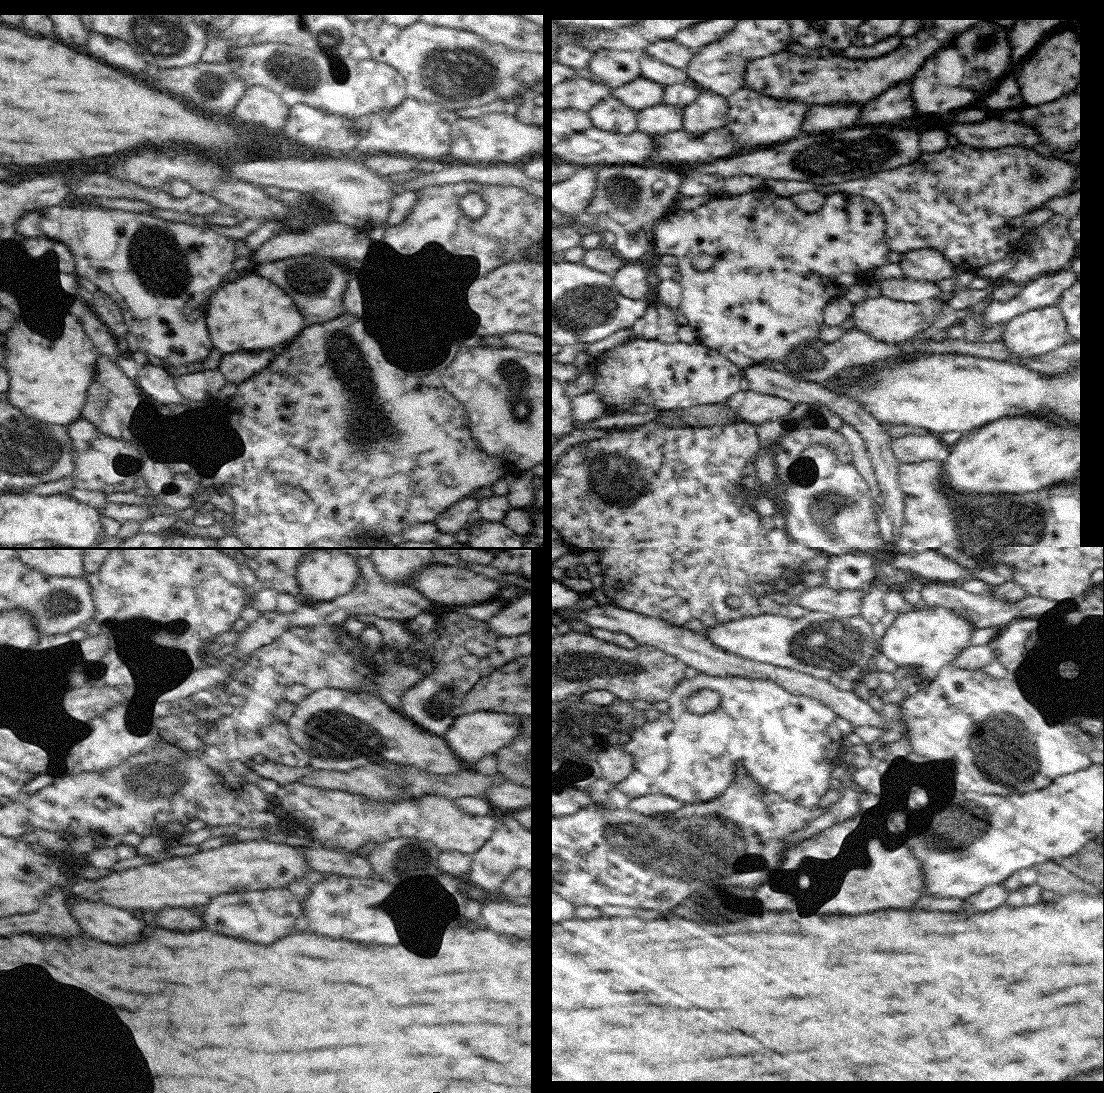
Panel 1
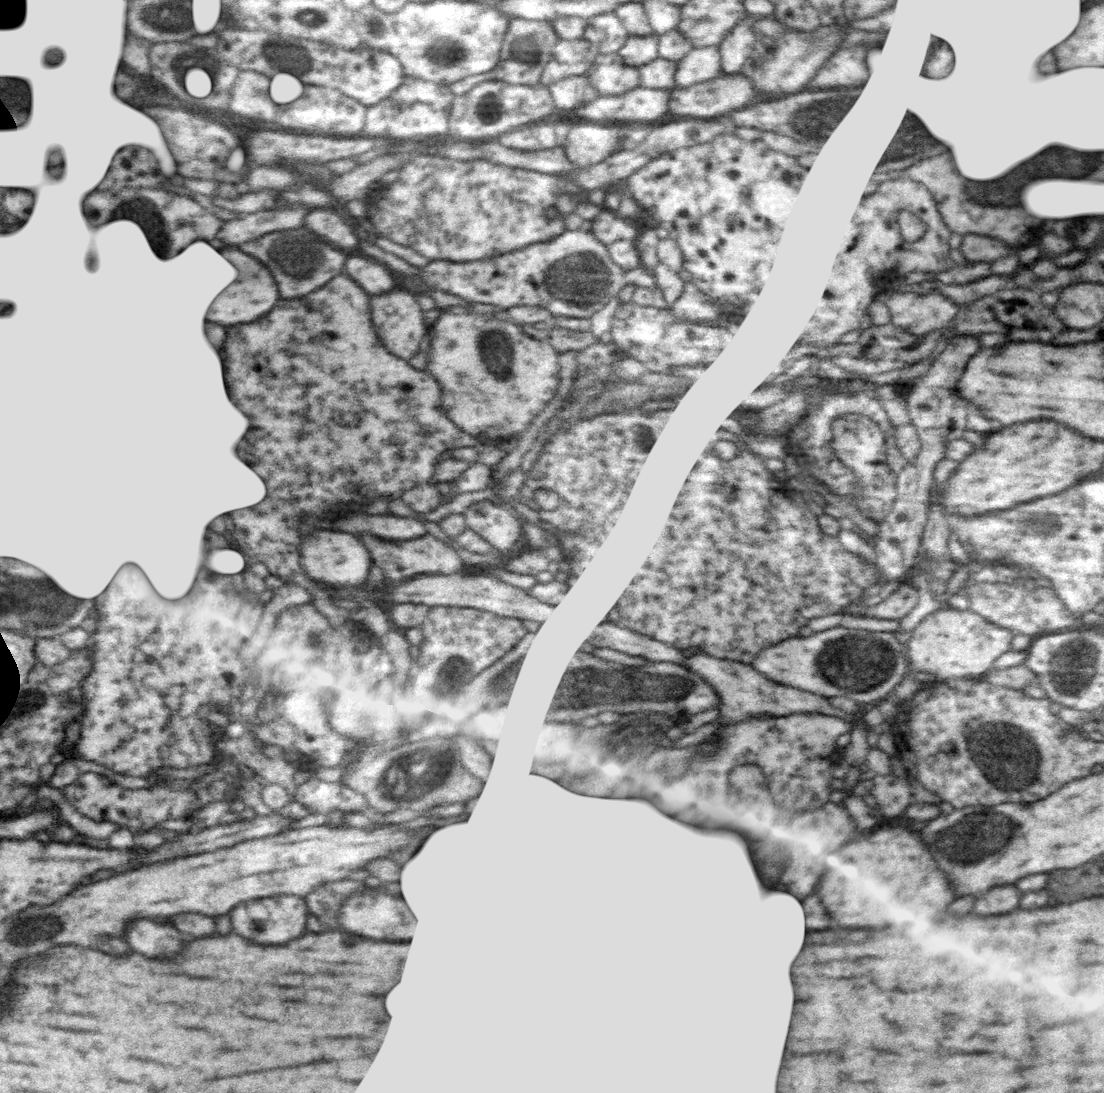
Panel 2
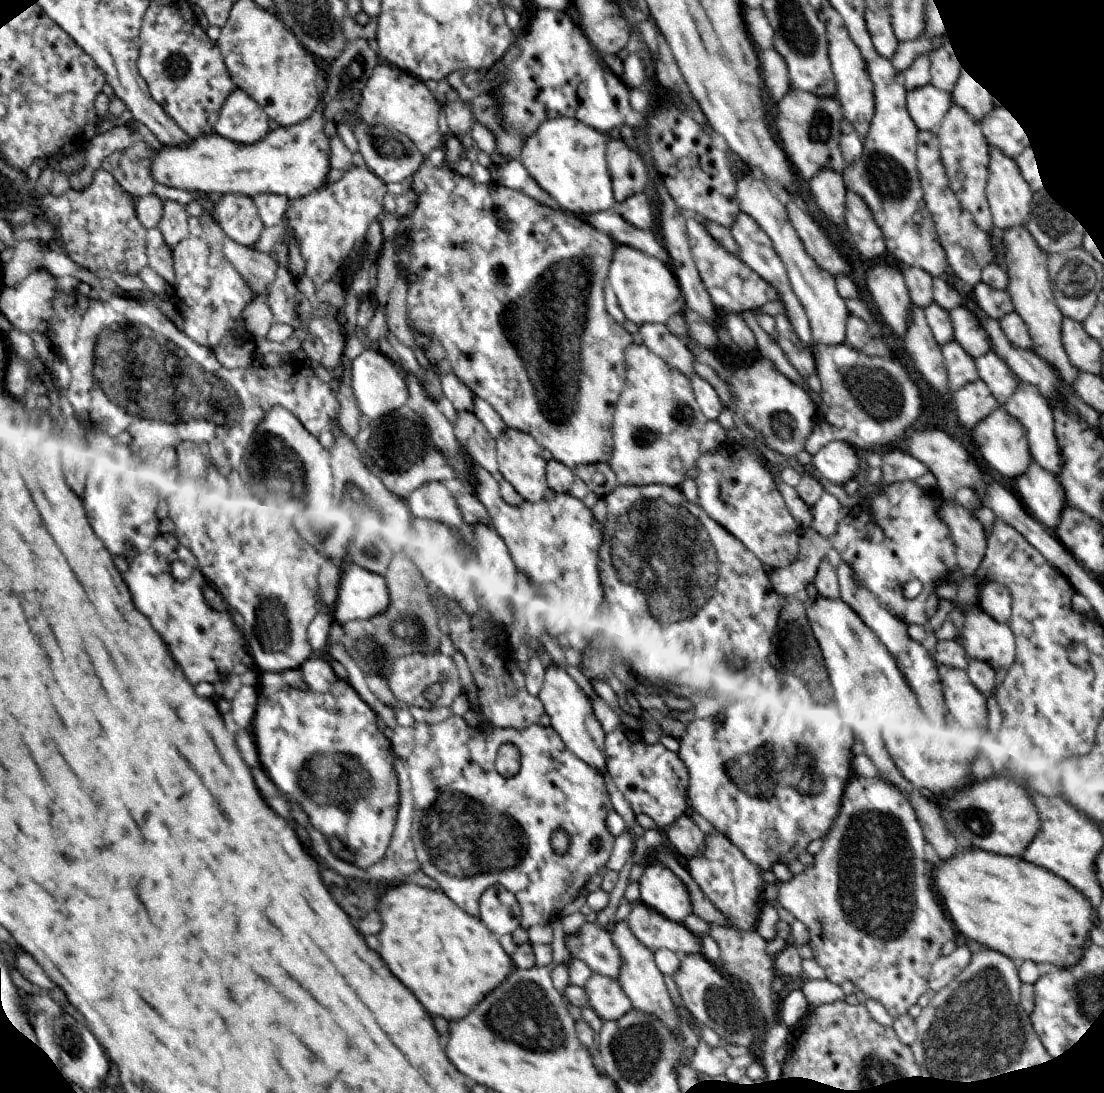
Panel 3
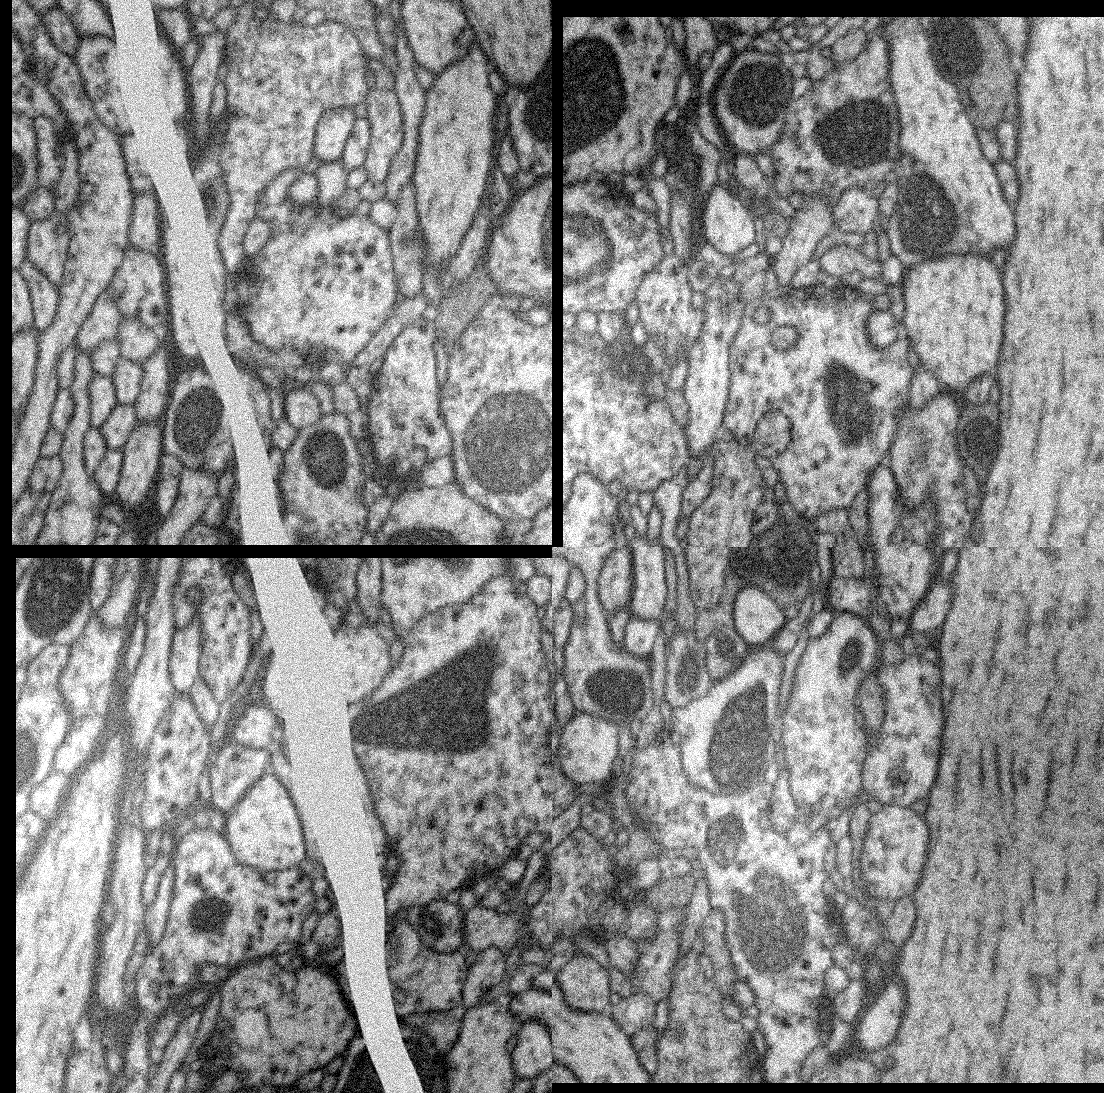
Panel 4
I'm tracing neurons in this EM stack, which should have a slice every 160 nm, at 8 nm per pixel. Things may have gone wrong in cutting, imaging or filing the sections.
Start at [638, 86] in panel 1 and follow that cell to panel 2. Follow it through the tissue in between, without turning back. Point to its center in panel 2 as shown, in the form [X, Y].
[637, 51]

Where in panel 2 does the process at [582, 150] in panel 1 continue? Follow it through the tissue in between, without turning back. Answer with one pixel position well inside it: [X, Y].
[639, 104]

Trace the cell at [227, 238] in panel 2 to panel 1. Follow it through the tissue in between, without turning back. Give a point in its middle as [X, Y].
[335, 241]

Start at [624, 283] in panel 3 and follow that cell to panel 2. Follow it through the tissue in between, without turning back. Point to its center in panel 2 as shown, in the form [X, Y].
[399, 320]

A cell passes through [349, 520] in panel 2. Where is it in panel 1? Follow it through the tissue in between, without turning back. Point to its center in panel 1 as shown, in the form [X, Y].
[397, 562]

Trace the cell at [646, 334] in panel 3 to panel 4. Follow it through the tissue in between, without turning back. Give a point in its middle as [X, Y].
[369, 578]

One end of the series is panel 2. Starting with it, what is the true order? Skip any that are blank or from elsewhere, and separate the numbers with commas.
2, 1, 4, 3

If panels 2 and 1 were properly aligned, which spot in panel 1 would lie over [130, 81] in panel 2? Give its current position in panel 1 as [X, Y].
[144, 107]

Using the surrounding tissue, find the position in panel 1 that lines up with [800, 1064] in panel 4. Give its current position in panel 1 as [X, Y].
[21, 821]

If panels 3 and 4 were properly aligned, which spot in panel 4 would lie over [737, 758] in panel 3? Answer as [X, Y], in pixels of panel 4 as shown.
[594, 287]

